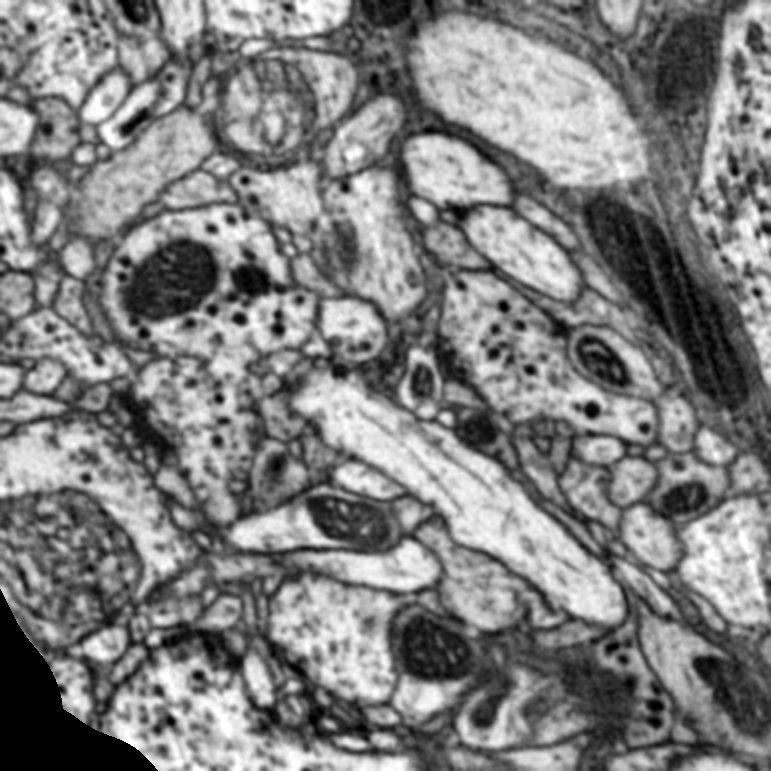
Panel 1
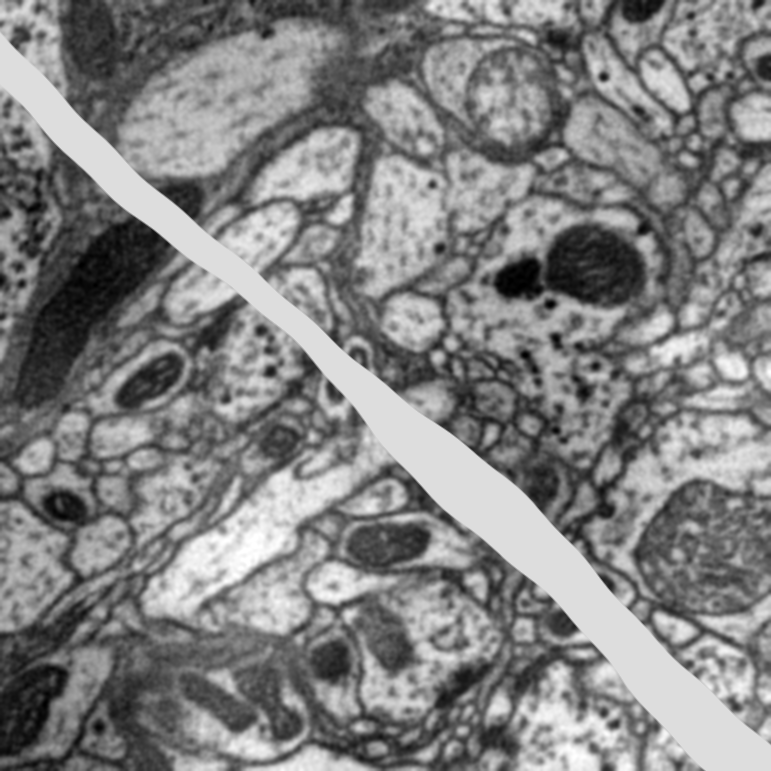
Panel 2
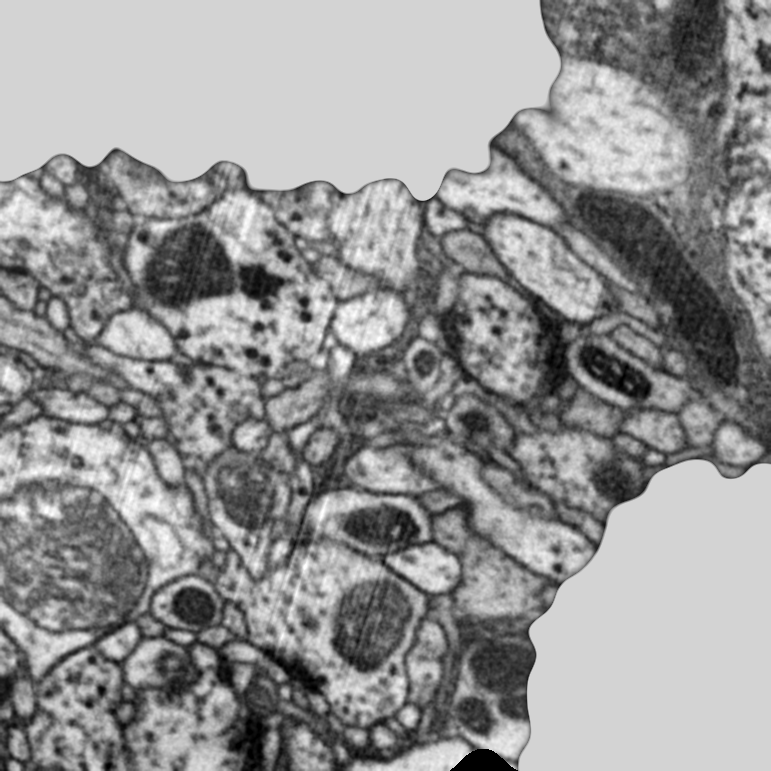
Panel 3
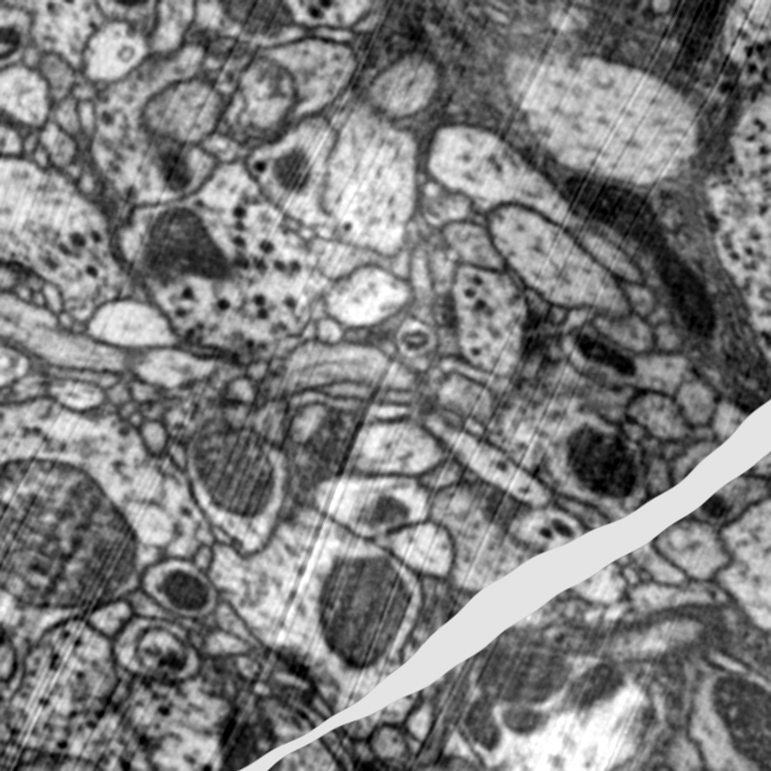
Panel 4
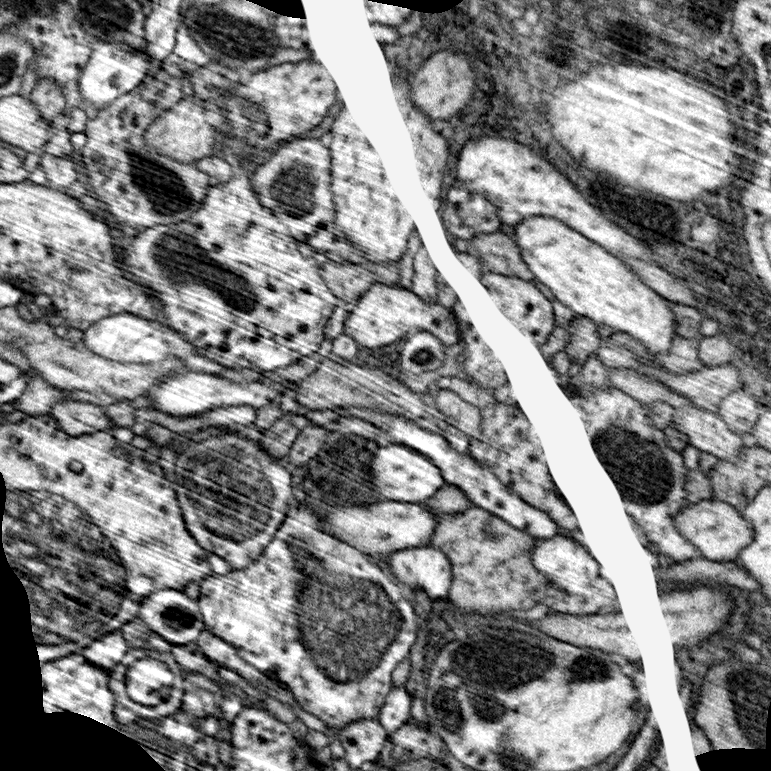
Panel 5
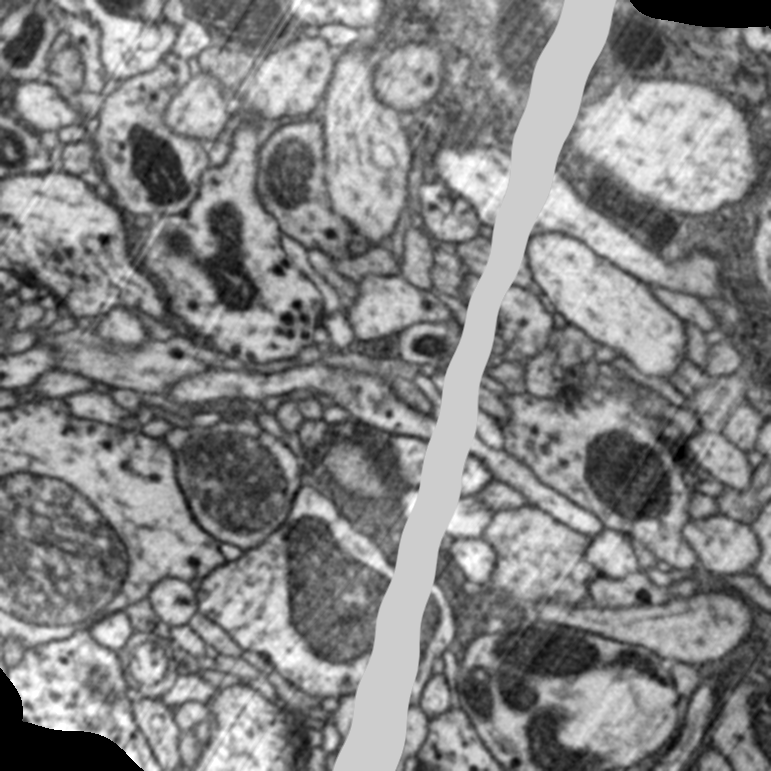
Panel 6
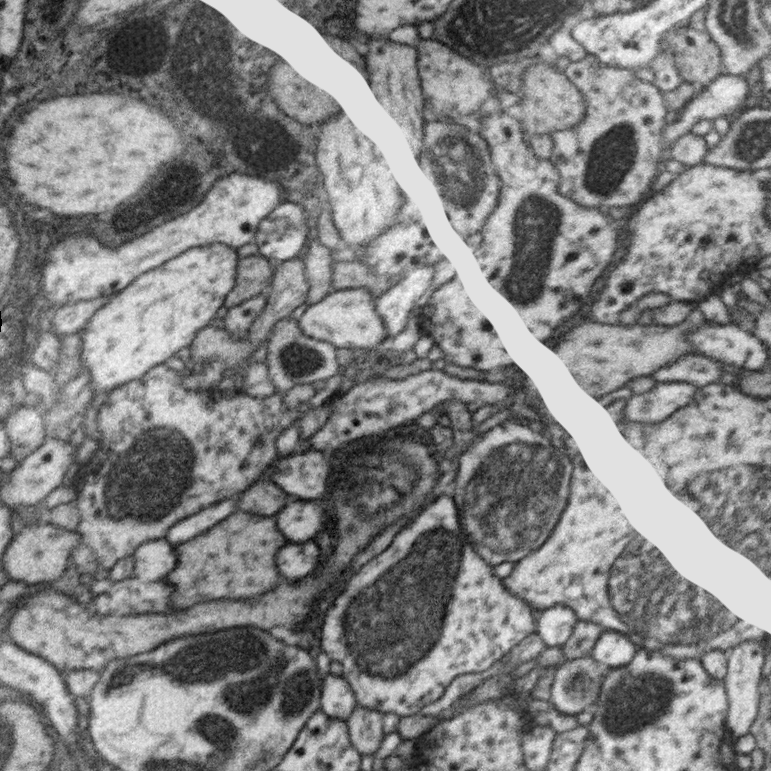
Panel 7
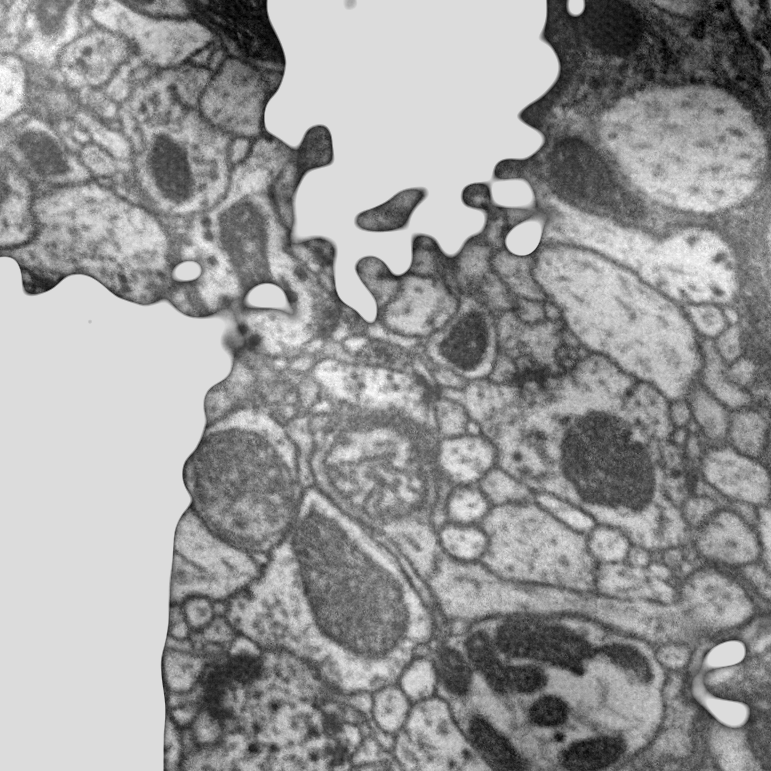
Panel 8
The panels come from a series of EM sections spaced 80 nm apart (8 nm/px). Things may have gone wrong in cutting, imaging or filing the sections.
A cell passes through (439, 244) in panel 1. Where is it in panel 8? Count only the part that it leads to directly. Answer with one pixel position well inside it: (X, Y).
(515, 267)

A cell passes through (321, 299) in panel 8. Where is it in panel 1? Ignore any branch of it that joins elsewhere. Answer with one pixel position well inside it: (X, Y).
(205, 283)

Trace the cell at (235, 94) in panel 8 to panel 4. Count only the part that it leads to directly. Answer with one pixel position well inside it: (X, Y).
(189, 113)

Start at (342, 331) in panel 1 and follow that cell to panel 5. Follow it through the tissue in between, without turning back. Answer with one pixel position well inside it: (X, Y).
(386, 312)

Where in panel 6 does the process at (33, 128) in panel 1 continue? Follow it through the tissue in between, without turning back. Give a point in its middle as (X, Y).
(38, 104)

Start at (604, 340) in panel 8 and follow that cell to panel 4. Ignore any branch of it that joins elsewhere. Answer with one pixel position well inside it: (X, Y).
(548, 259)

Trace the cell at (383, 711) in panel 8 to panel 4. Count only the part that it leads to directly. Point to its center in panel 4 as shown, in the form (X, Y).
(389, 743)

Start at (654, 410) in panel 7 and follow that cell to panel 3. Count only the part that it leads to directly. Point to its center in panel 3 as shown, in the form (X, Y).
(67, 404)

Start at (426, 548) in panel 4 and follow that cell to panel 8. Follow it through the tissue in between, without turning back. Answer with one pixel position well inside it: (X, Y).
(466, 543)

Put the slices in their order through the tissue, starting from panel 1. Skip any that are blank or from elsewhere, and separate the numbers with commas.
1, 2, 3, 4, 5, 6, 7, 8

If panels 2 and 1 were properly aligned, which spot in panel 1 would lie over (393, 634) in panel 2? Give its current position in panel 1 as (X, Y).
(364, 620)

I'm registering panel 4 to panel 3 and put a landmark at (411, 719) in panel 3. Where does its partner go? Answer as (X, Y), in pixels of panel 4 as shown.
(419, 731)

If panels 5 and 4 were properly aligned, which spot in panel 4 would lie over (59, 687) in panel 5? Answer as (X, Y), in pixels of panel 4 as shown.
(67, 648)

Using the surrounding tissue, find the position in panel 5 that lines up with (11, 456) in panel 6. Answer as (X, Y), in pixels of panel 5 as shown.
(9, 472)

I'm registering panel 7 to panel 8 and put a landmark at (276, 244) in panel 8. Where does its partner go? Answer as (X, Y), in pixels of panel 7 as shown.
(502, 237)

